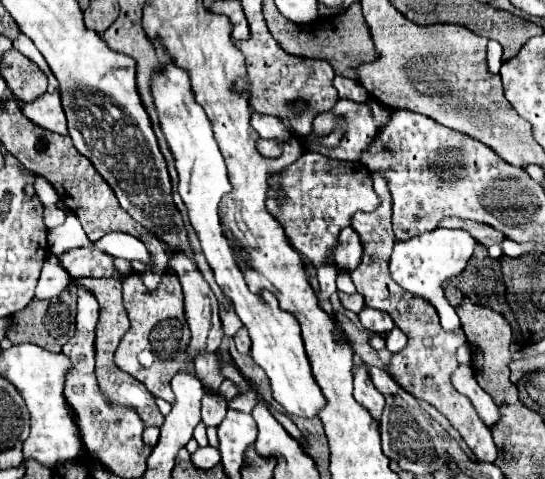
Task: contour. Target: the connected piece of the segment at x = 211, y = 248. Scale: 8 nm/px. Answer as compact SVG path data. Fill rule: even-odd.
M165 58L163 74L153 82L153 96L155 96L155 106L159 110L159 120L161 120L165 138L175 156L175 164L179 172L179 194L189 208L189 220L197 230L201 248L207 256L209 266L215 272L217 284L223 288L223 294L231 298L237 310L237 316L249 330L249 336L253 342L249 352L251 358L267 372L273 388L273 398L285 408L289 416L305 416L305 418L317 416L325 408L327 400L311 372L311 364L307 360L303 340L301 340L299 322L295 320L295 316L279 308L273 294L263 292L263 296L259 298L249 290L243 268L235 262L233 246L223 236L217 206L223 194L231 190L231 182L227 178L225 160L213 138L211 124L203 108L199 108L199 104L193 98L187 72L177 68L169 58Z

